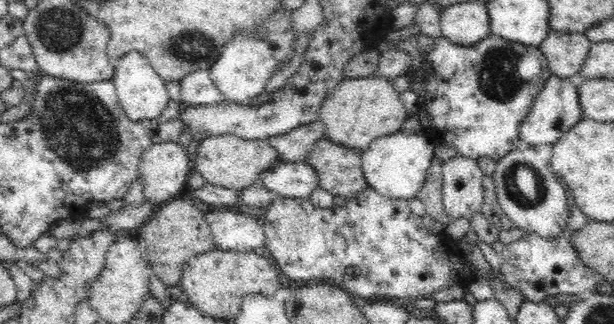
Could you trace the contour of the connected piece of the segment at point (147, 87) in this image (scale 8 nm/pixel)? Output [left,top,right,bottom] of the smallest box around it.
[112,52,170,121]

